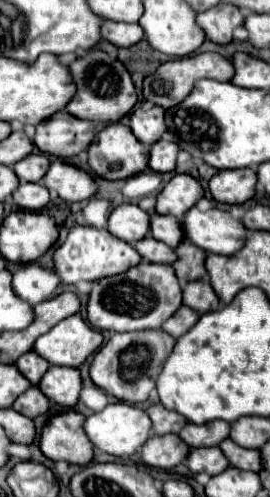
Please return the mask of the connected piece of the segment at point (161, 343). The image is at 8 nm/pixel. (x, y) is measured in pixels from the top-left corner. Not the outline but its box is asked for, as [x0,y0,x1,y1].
[89,329,175,403]

